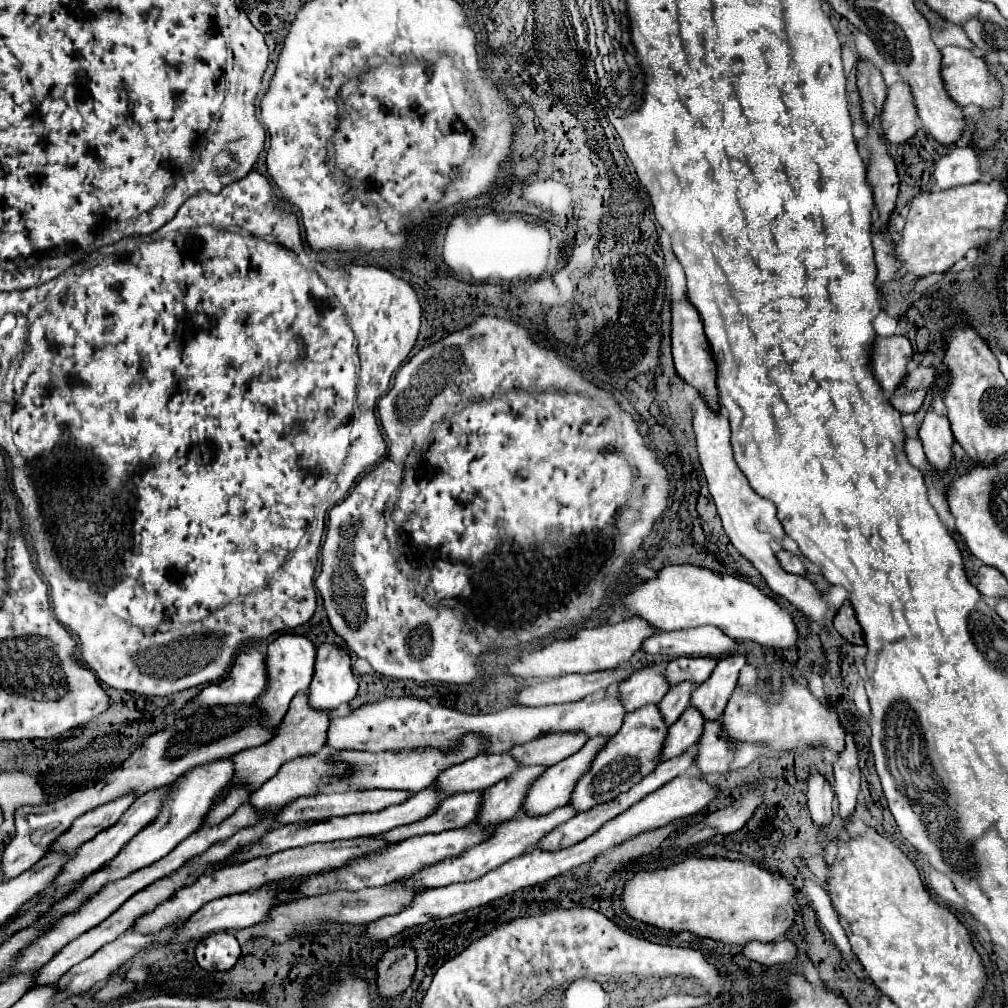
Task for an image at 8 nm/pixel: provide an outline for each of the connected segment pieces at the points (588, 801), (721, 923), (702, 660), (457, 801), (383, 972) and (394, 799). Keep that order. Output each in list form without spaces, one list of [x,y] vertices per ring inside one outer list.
[[[653,703],[627,713],[619,733],[609,739],[609,743],[599,751],[599,757],[595,757],[595,765],[579,779],[579,785],[571,795],[571,803],[575,803],[579,811],[587,811],[599,803],[615,799],[623,791],[629,791],[635,783],[655,771],[655,767],[663,763],[663,741],[667,739],[667,729],[669,725]]]
[[[691,855],[669,867],[635,871],[625,881],[621,905],[623,911],[635,921],[663,931],[689,931],[697,937],[709,937],[713,941],[731,945],[745,945],[741,951],[745,959],[757,961],[761,965],[777,965],[789,963],[797,955],[797,949],[791,941],[777,941],[793,923],[793,895],[793,885],[789,885],[783,877],[775,881],[769,871],[757,865]]]
[[[679,657],[669,661],[665,669],[665,677],[671,685],[681,681],[693,681],[695,685],[699,685],[709,677],[715,665],[717,665],[717,659],[711,659],[711,657]]]
[[[483,791],[455,793],[455,795],[447,797],[445,801],[441,801],[439,809],[431,817],[417,821],[415,825],[403,825],[403,827],[389,831],[389,833],[383,833],[379,837],[391,837],[391,841],[401,841],[401,839],[415,837],[415,835],[441,833],[447,829],[467,827],[477,821],[479,811],[481,811],[481,803],[483,803]]]
[[[393,947],[383,953],[377,963],[377,987],[383,997],[399,997],[411,983],[415,973],[415,949],[411,947]]]
[[[357,789],[357,791],[331,791],[331,793],[317,793],[313,797],[301,797],[295,799],[291,805],[283,807],[279,811],[277,823],[279,825],[291,825],[291,823],[301,823],[301,821],[323,821],[329,817],[345,817],[345,815],[355,815],[355,813],[377,813],[381,809],[387,809],[391,805],[401,805],[407,801],[411,793],[407,791],[391,791],[391,789]]]

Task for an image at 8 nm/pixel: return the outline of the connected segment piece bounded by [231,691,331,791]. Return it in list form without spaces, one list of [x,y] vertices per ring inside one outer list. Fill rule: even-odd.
[[[301,691],[297,693],[297,697],[291,701],[289,711],[285,715],[285,719],[281,721],[275,737],[255,749],[245,749],[243,753],[233,755],[235,761],[235,777],[231,783],[241,783],[241,785],[249,785],[251,791],[259,789],[267,779],[271,779],[279,767],[299,755],[309,755],[309,753],[317,753],[327,745],[327,729],[329,729],[329,721],[331,721],[331,713],[329,711],[321,711],[309,705],[309,693]]]

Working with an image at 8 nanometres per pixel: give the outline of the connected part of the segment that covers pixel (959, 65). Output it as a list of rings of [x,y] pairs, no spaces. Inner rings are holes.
[[[943,47],[941,49],[941,75],[943,75],[943,85],[951,101],[957,105],[977,105],[983,109],[997,107],[1001,101],[1001,85],[999,81],[989,73],[987,63],[981,57],[975,57],[971,51],[961,49],[961,47]]]

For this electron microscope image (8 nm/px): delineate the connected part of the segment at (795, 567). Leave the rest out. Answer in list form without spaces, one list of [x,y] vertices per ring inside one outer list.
[[[777,551],[775,557],[777,557],[779,565],[781,565],[787,573],[797,573],[797,575],[803,575],[803,573],[805,573],[805,567],[803,567],[803,563],[799,561],[799,557],[791,555],[789,551]]]

